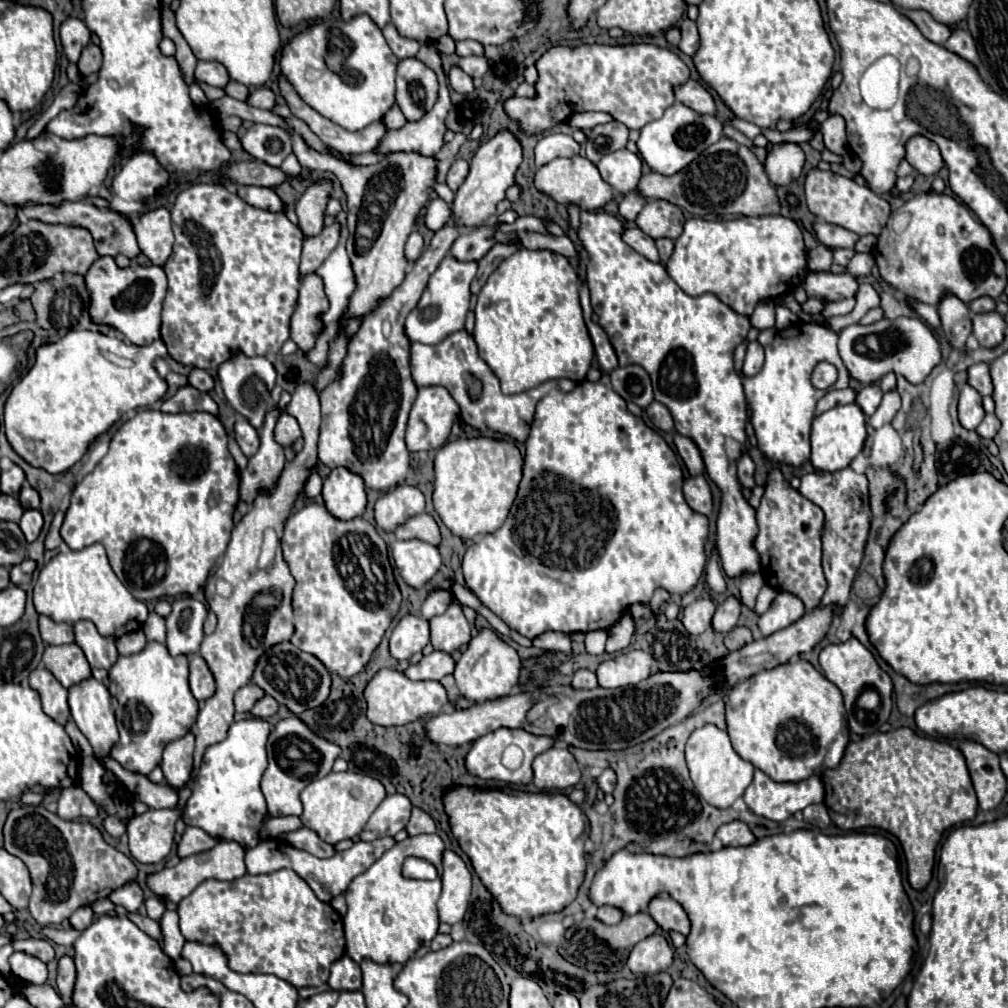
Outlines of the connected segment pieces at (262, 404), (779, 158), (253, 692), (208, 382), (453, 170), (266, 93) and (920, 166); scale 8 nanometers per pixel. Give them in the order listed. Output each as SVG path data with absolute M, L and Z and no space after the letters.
M232 352L232 356L218 366L218 380L224 390L226 400L232 404L232 408L238 414L242 414L246 420L250 420L250 424L254 424L254 428L260 428L264 422L264 414L268 410L270 392L276 384L276 370L274 370L272 362L266 356L248 358L242 352Z
M790 142L768 144L766 150L768 154L766 154L764 168L772 184L788 186L792 180L796 180L802 174L806 156L800 144L790 144Z
M246 684L242 686L236 696L234 696L234 706L236 706L236 712L238 714L244 714L244 712L250 712L254 708L254 704L264 696L264 690L258 688L256 684Z
M192 368L192 372L188 374L188 384L202 390L202 392L210 392L214 388L214 380L206 370L200 368Z
M462 158L454 160L454 164L450 166L450 170L448 170L448 174L446 174L446 184L448 184L448 188L450 188L452 192L456 192L456 190L460 188L460 184L464 182L466 176L468 176L468 162L462 160Z
M256 88L256 90L250 92L246 104L254 106L254 108L272 110L272 108L274 108L274 92L270 92L268 88Z
M914 136L908 140L906 160L924 176L934 176L944 166L938 146L924 136Z

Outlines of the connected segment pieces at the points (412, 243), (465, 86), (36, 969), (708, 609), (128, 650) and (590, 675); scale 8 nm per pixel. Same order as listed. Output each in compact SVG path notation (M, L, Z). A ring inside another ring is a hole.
M412 232L408 242L406 242L406 256L408 256L408 260L416 260L422 254L422 248L424 248L422 236L418 232Z
M452 66L452 70L448 72L448 80L450 80L450 86L452 86L456 92L470 94L470 92L474 90L472 78L470 78L460 66Z
M14 952L14 956L10 958L10 966L12 966L12 974L18 980L28 982L28 984L38 984L38 986L46 984L48 970L42 960L24 952Z
M698 598L684 608L680 620L690 634L698 634L698 632L704 632L706 628L710 628L714 610L716 610L716 606L710 598Z
M142 630L130 632L130 634L120 636L120 638L116 640L116 648L118 648L118 652L120 652L122 656L130 656L130 654L134 654L134 652L140 652L140 650L144 648L144 644L146 644L146 636L144 636Z
M580 668L580 670L574 672L572 686L574 686L574 688L596 688L596 686L598 686L598 682L596 682L596 674L594 674L592 670Z

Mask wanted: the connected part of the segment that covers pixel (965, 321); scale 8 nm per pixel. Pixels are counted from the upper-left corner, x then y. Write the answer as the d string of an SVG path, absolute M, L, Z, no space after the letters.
M946 294L940 300L938 306L942 328L946 332L946 338L954 348L964 348L968 334L972 332L972 322L970 322L970 308L966 302L956 298L954 294Z

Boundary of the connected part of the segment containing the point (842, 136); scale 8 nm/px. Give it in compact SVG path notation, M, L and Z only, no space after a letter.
M830 116L820 124L820 130L824 134L824 144L832 154L844 156L848 152L848 140L844 130L844 120L840 116Z

